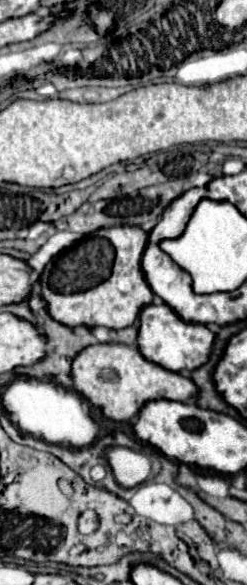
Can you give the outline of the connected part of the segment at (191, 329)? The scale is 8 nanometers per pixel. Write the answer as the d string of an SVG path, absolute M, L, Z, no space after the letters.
M152 303L144 307L140 313L140 329L138 329L140 353L148 361L158 363L164 369L170 369L176 373L192 373L204 363L208 363L214 347L214 337L216 335L206 325L186 323L164 303Z

